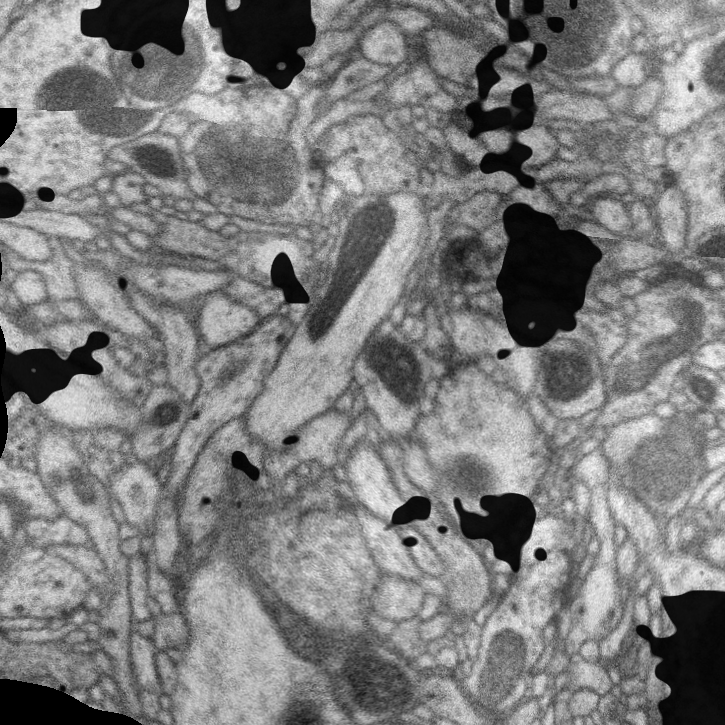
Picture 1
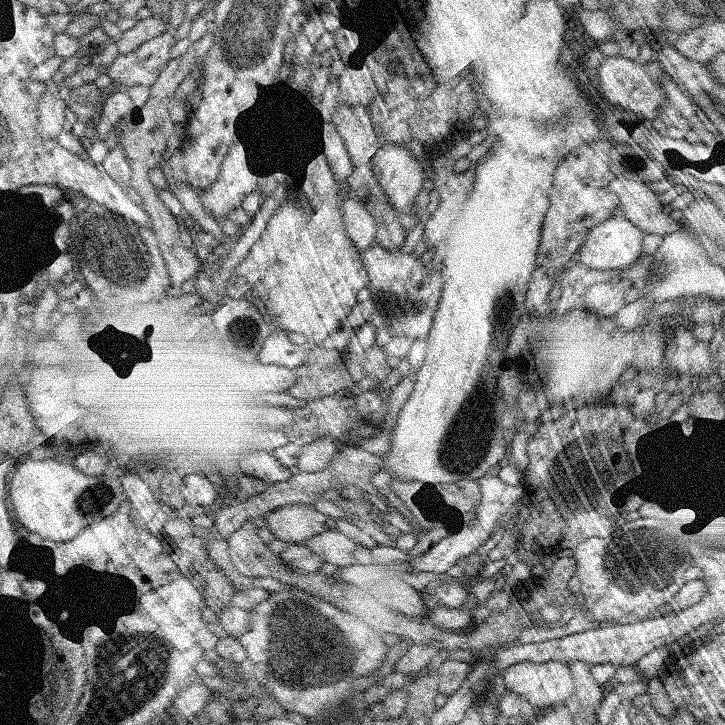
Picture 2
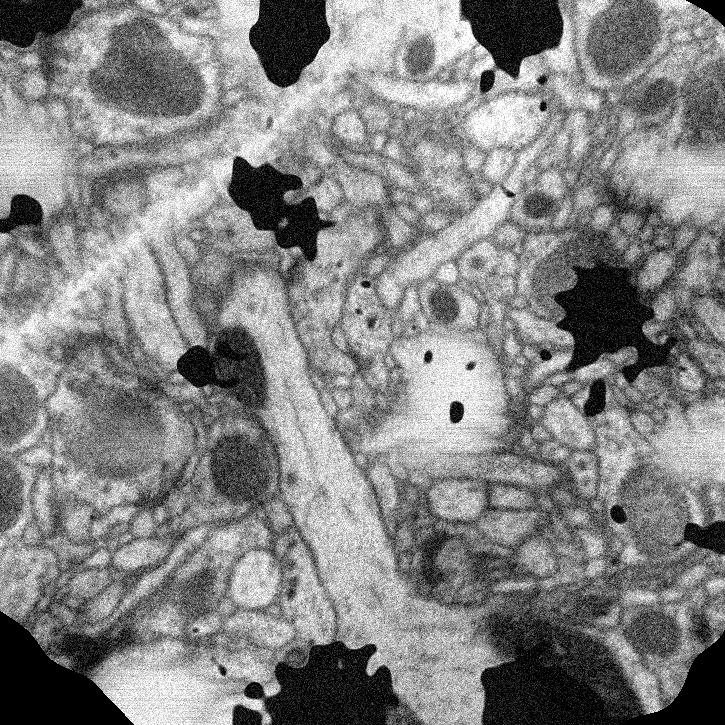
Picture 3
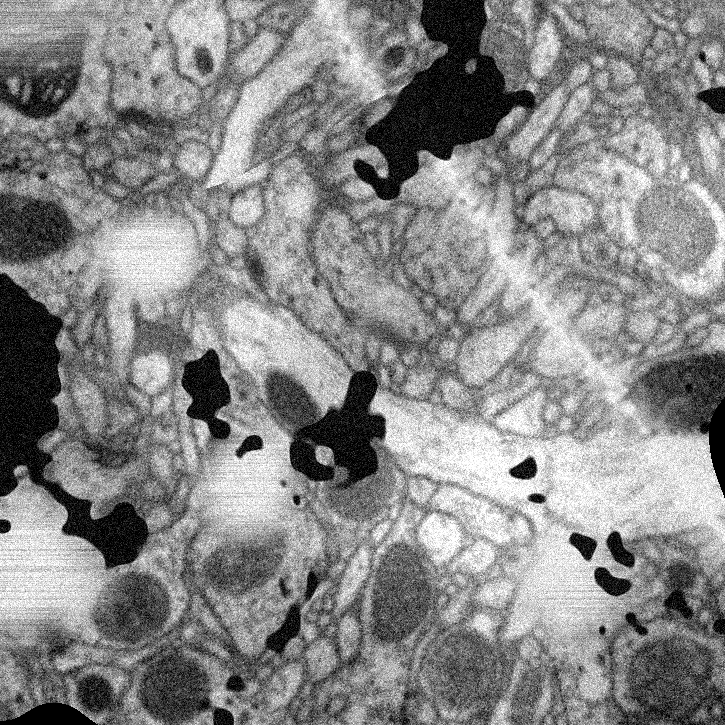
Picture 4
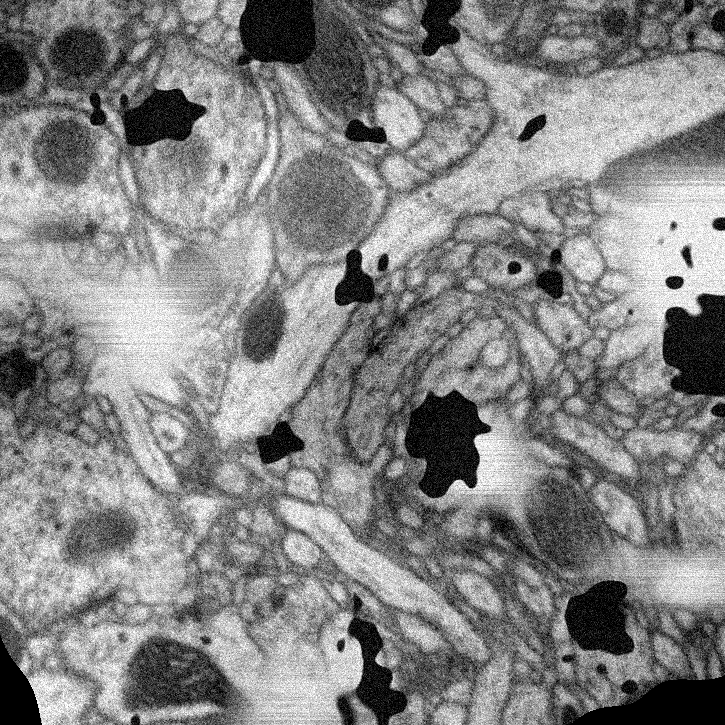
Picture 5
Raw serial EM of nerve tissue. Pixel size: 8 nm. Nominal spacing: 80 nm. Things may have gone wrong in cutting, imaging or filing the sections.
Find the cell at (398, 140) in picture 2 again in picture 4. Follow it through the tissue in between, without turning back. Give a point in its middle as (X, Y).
(603, 313)

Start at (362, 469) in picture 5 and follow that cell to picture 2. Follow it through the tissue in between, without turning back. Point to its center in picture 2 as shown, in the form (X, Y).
(342, 418)

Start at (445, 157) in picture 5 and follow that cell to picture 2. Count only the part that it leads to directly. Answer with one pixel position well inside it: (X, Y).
(580, 200)

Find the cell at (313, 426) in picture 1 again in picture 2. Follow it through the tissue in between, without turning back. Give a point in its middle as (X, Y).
(455, 186)

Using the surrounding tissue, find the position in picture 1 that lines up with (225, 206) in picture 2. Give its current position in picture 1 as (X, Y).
(539, 530)

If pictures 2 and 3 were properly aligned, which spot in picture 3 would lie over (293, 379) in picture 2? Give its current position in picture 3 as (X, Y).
(374, 299)

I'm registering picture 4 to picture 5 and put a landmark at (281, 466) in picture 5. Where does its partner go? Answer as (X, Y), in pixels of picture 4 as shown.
(237, 238)

